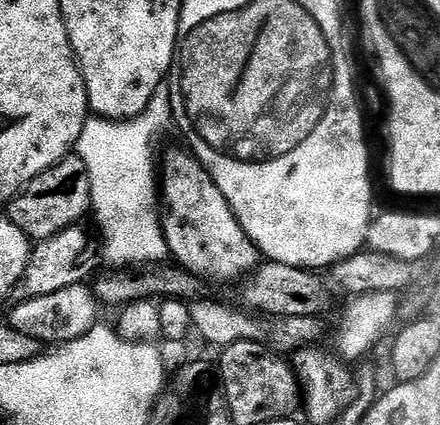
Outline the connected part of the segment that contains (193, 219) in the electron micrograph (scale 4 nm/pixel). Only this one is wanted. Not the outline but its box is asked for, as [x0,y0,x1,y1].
[158,146,261,280]

